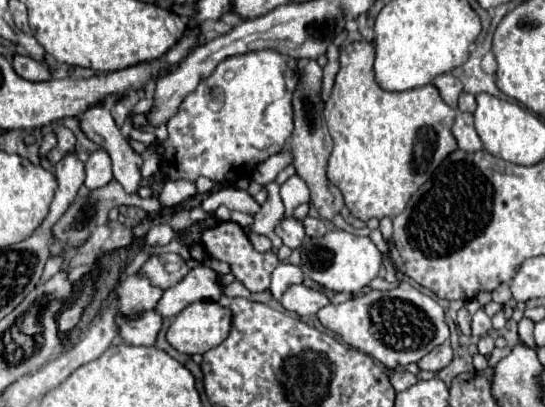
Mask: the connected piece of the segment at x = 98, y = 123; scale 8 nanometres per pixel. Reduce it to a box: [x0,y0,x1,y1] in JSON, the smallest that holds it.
[76,105,142,193]

